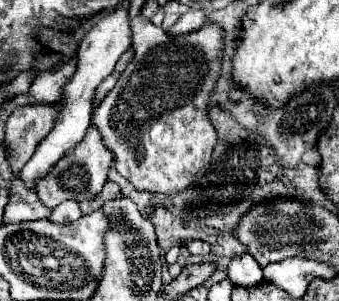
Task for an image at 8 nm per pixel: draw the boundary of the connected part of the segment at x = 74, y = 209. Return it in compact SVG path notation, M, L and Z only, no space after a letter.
M66 200L66 202L58 204L58 206L52 210L52 216L50 216L50 220L52 220L52 222L62 222L62 224L66 224L66 222L78 220L80 216L82 216L82 212L80 212L80 206L78 206L78 202Z

